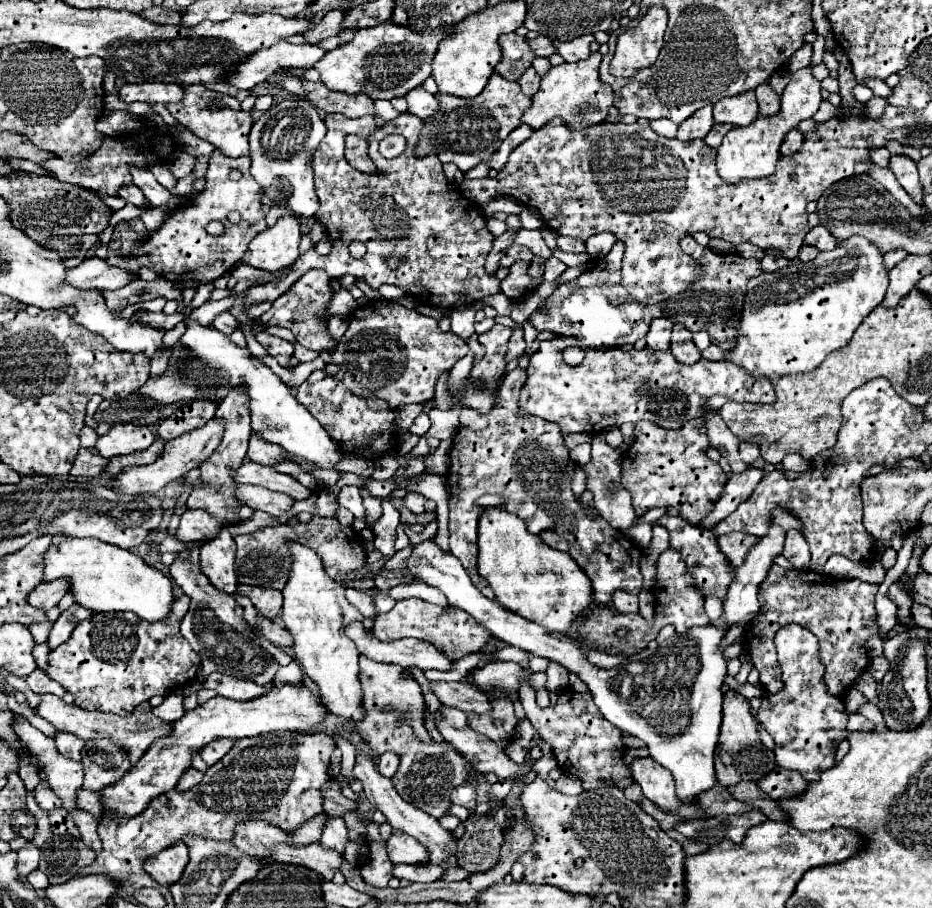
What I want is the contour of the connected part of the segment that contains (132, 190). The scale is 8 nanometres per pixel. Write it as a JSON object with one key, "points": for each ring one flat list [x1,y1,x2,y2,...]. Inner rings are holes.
{"points":[[135,184,123,186,123,190,119,190,117,196,121,196,125,202,131,202,131,204,135,204,135,206,145,206,145,204,147,204,147,198,143,196,143,192,141,192]]}

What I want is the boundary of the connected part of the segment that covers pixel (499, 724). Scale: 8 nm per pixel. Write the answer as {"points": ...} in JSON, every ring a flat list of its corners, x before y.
{"points":[[487,694,491,704,493,704,493,712,491,714,469,714,469,726,479,732,485,734,487,738,493,738,495,742,505,744,507,740,513,738,515,734,515,726,517,726,517,716,513,712,513,702,509,698,491,698,491,694]]}

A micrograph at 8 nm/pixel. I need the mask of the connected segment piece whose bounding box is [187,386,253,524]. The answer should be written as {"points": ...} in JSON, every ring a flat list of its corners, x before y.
{"points":[[233,386,229,390,229,394,223,398,223,402,219,404,219,410,215,414,215,418,227,418,227,430,223,434,221,444,215,448,215,452,211,454,211,458,207,458,207,462,203,462,199,466,201,470,201,486,195,486,189,500,187,500,187,508,189,510,205,510,207,514,211,514,213,518,221,520,221,522,245,522,253,516,253,510,239,502,235,496,237,490,237,482,233,478,233,472,239,470,245,454,247,454,247,442,251,436,251,418,249,418,249,398,245,394,243,386]]}

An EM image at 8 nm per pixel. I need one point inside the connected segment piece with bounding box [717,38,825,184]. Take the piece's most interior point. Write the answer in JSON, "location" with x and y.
{"location":[752,151]}

